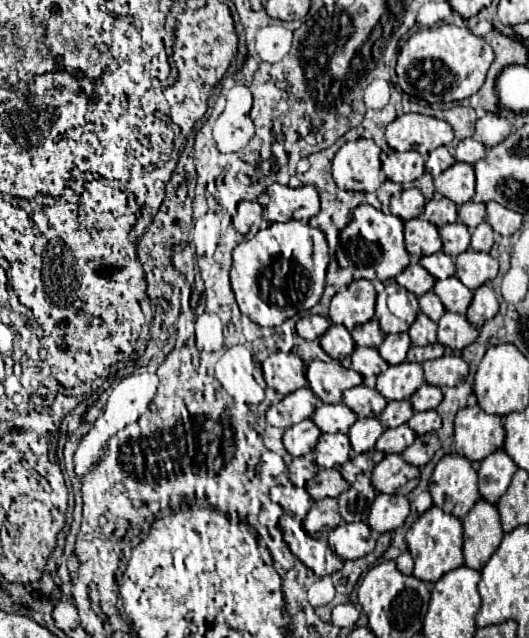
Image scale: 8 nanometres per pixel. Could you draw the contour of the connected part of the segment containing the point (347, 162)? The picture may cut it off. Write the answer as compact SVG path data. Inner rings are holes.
M356 139L344 143L332 159L332 177L340 189L346 191L376 191L384 183L384 175L380 169L378 177L378 145L372 139Z

